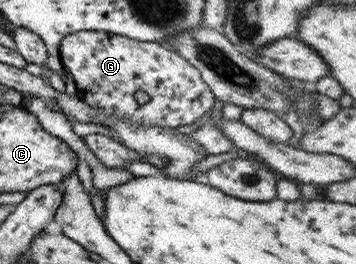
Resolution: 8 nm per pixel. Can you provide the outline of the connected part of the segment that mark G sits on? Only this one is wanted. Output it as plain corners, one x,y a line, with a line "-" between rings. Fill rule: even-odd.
81,30
67,34
61,39
58,59
67,73
71,75
75,83
75,94
83,103
87,103
89,107
95,107
103,115
121,117
129,123
175,128
178,125
193,123
197,117
207,113
213,105
214,95
201,79
199,70
165,44
135,41
135,39
105,31
-
135,91
146,93
150,103
137,104
133,98

